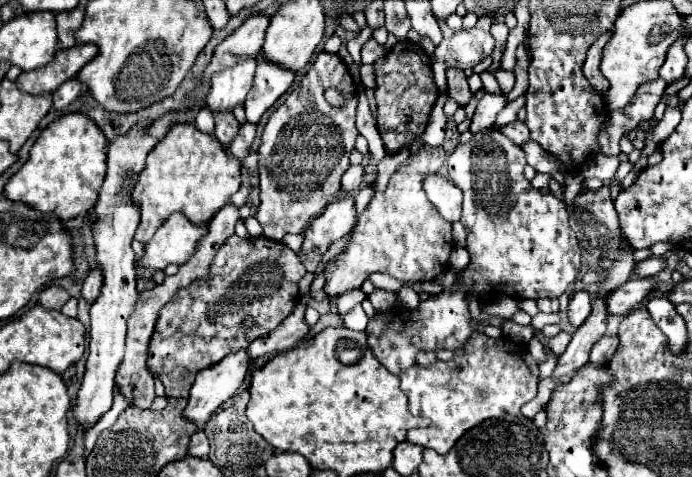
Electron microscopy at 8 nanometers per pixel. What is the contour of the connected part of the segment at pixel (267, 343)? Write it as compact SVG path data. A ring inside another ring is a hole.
M296 304L292 314L286 316L286 320L282 320L282 324L274 332L270 332L270 336L262 336L246 348L250 352L250 356L258 358L258 356L264 356L264 354L286 352L298 340L306 338L306 334L310 332L310 326L304 320L304 310L306 310L304 304Z

